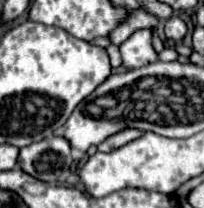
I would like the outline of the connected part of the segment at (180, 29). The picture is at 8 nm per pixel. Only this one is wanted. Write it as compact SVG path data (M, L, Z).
M172 16L172 18L168 18L164 32L166 32L166 38L170 38L170 40L182 40L186 36L188 28L186 28L186 24L184 24L182 18Z

